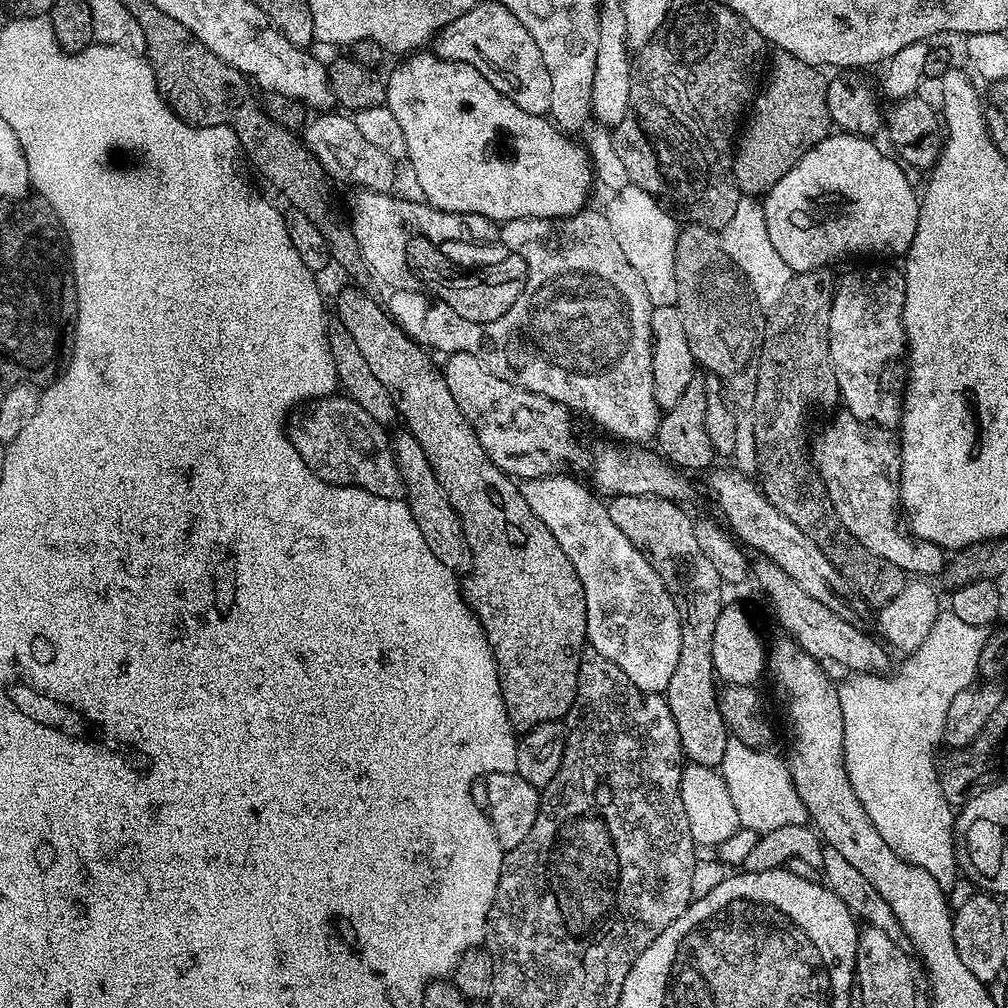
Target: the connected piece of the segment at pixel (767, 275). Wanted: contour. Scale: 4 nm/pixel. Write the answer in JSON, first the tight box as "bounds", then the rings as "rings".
{"bounds":[722,195,794,310],"rings":[[[741,195],[738,210],[734,210],[734,218],[730,218],[728,225],[722,230],[722,243],[726,254],[732,257],[741,274],[747,278],[757,304],[765,310],[770,310],[778,302],[778,298],[782,298],[782,290],[786,290],[786,282],[790,282],[794,273],[790,266],[786,266],[786,262],[782,262],[778,250],[774,250],[773,244],[770,243],[770,234],[766,231],[764,205],[759,199]]]}

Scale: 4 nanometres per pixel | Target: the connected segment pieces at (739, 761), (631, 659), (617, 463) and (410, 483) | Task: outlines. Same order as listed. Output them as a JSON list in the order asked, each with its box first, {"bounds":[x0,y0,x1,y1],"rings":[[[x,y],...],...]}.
[{"bounds":[718,736,809,834],"rings":[[[730,736],[723,761],[718,765],[730,798],[733,799],[741,827],[752,829],[757,834],[809,821],[808,812],[794,789],[787,765],[781,757],[778,759],[770,753],[765,749],[748,747],[740,739]]]},{"bounds":[520,474,682,693],"rings":[[[549,474],[525,480],[520,484],[522,498],[526,498],[530,510],[542,518],[546,530],[554,534],[566,558],[570,558],[570,566],[578,570],[578,582],[582,582],[586,594],[587,643],[598,650],[598,654],[610,658],[610,662],[614,662],[614,666],[618,666],[622,674],[643,692],[665,693],[670,674],[674,674],[674,666],[678,666],[678,650],[682,650],[682,630],[674,598],[670,598],[662,578],[658,578],[649,560],[635,548],[630,538],[626,538],[626,534],[622,534],[622,530],[618,530],[618,526],[614,526],[614,522],[610,522],[605,501],[587,483],[579,484],[568,475]]]},{"bounds":[590,442,688,502],"rings":[[[616,442],[604,444],[592,456],[592,480],[590,484],[605,497],[657,496],[684,502],[688,496],[688,480],[681,469],[671,465],[655,451],[647,452],[644,446],[621,446]]]},{"bounds":[390,430,472,574],"rings":[[[406,430],[399,431],[391,433],[390,447],[400,476],[404,479],[404,496],[410,514],[414,514],[414,522],[418,522],[418,530],[422,530],[422,539],[426,546],[430,546],[434,558],[438,558],[438,562],[442,562],[442,566],[446,566],[449,573],[467,574],[472,570],[472,555],[458,514],[450,506],[434,470],[430,470],[430,462],[426,459],[422,446],[418,446],[418,438],[414,438]]]}]

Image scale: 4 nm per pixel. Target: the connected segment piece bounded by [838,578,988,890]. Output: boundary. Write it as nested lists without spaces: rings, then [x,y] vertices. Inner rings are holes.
[[[924,578],[909,579],[898,598],[879,609],[879,635],[883,643],[900,652],[917,652],[906,657],[904,665],[896,673],[852,674],[847,677],[849,680],[839,681],[838,687],[844,723],[844,769],[850,778],[850,786],[854,786],[854,794],[858,794],[858,802],[862,802],[866,814],[870,814],[870,822],[874,822],[878,834],[886,838],[886,846],[890,846],[894,854],[926,870],[941,888],[948,890],[958,877],[954,808],[940,789],[936,747],[941,747],[944,739],[944,723],[950,702],[954,702],[954,697],[962,694],[962,690],[973,687],[977,679],[978,656],[988,632],[978,626],[970,626],[970,622],[962,622],[962,618],[950,610],[944,610],[936,620],[940,600],[928,584],[931,583]]]

